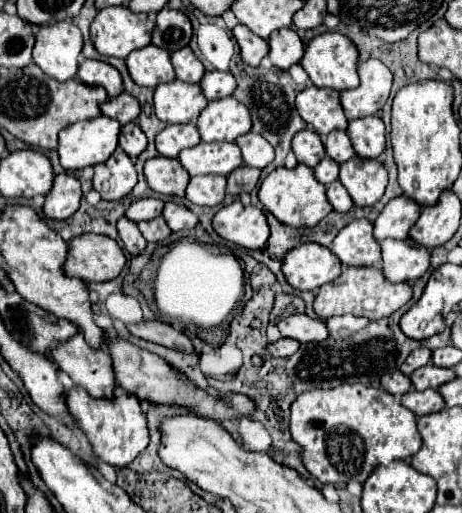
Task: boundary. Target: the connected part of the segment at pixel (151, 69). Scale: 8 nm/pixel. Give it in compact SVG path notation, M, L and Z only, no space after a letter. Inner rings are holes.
M155 45L133 51L127 57L127 69L131 79L141 87L155 89L159 83L169 83L175 79L169 51L157 49Z

